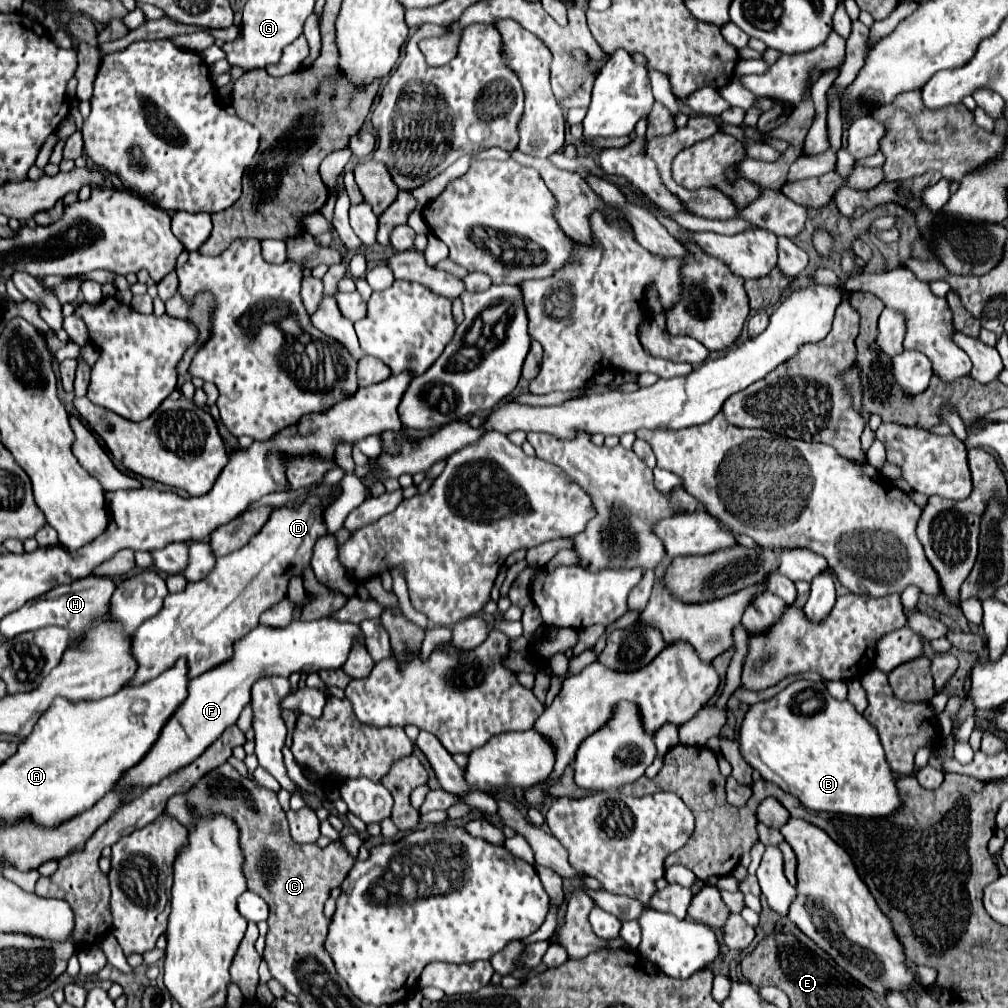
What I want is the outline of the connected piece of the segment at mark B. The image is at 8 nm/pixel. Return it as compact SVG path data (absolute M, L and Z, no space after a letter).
M795 680L771 700L749 706L741 722L737 742L745 762L757 770L761 778L793 794L809 810L877 818L887 816L901 806L895 776L885 762L885 752L877 730L863 718L863 714L855 710L851 702L835 700L821 682Z

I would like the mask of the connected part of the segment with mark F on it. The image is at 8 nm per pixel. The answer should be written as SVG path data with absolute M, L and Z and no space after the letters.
M321 618L311 622L293 620L285 628L257 626L243 638L235 640L233 656L229 660L217 664L215 668L207 670L207 674L201 674L199 678L193 678L189 682L189 694L183 706L179 706L171 720L167 720L159 734L159 740L155 742L155 746L151 746L151 752L145 754L143 762L127 770L127 774L123 774L113 786L113 792L119 792L127 800L131 800L135 794L161 782L161 778L167 778L167 774L173 774L175 770L191 764L193 758L197 758L211 742L215 742L215 738L219 738L219 734L227 726L237 722L241 710L251 700L251 686L257 680L265 676L287 678L293 672L311 674L321 668L341 668L351 650L353 636L361 638L361 630L357 624Z

